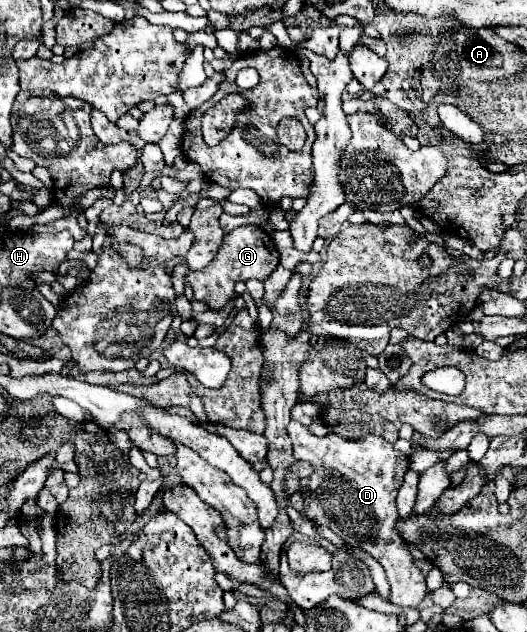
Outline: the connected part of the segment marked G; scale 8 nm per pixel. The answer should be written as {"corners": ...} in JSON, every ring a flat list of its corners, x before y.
{"corners":[[238,226,236,230,224,236,224,242,214,260,208,266,204,266,204,270,188,270,184,280,192,286,196,300,204,302,212,310,220,310,226,304,226,300,234,294,236,282,246,282,250,278,266,280,276,270,278,260,280,256,272,236,266,236,266,232,258,226]]}

